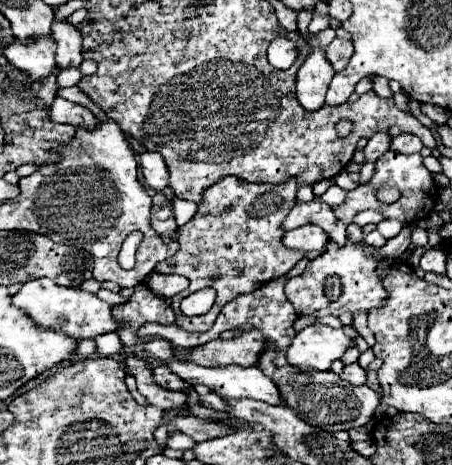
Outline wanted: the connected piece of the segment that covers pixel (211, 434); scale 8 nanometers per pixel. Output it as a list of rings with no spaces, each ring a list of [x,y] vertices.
[[[189,414],[189,416],[175,416],[173,420],[165,422],[163,426],[157,426],[153,434],[155,434],[155,440],[159,442],[159,446],[167,448],[167,438],[173,432],[183,432],[189,438],[193,438],[195,442],[203,442],[203,440],[211,440],[211,438],[217,438],[217,436],[231,434],[233,426],[223,424],[223,422],[217,424],[213,420],[201,420],[193,414]]]

